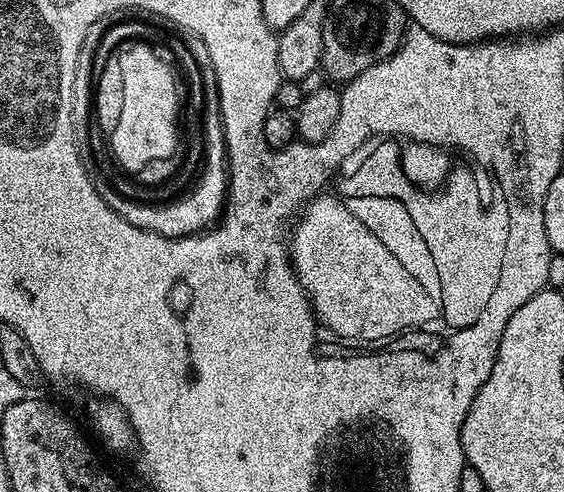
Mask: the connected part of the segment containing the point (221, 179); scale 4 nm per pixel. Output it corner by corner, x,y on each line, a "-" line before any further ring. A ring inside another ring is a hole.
184,31
183,41
195,58
195,64
202,74
202,90
205,93
204,107
204,136
205,154
200,165
200,171
188,192
181,194
172,201
160,204
138,204
122,196
112,181
104,177
93,178
95,192
109,207
127,224
135,224
135,228
143,228
155,232
159,236
168,238
186,238
189,234
198,233
216,223
224,209
225,200
229,197
229,157
223,136
223,120
221,119
221,105
219,104
219,84
215,80
215,64
211,64
211,55
207,52
207,44
195,32

